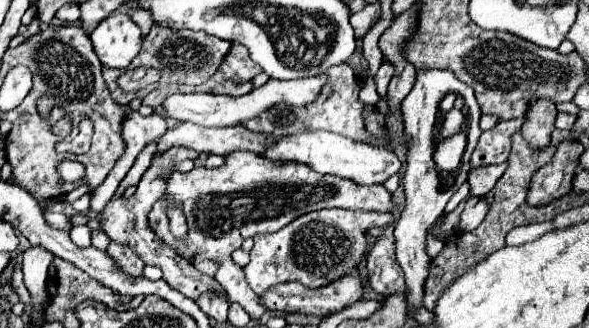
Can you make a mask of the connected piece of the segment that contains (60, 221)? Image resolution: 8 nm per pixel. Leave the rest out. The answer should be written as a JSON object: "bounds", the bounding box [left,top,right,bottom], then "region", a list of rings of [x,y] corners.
{"bounds":[39,201,73,232],"region":[[[46,201],[39,202],[40,208],[43,211],[44,218],[48,225],[54,229],[61,229],[70,232],[73,225],[69,222],[69,218],[65,214],[54,214],[46,209]]]}

